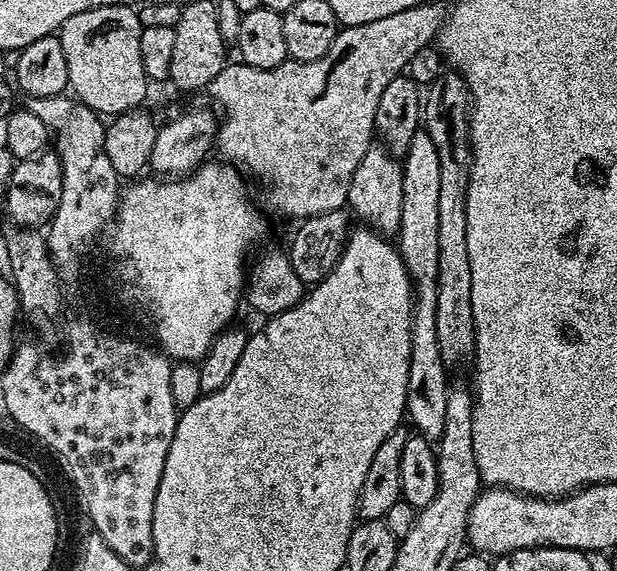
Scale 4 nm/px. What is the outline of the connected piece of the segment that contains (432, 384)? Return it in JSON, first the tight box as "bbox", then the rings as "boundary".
{"bbox":[396,130,450,442],"boundary":[[[420,130],[414,138],[412,138],[412,146],[408,146],[406,155],[401,157],[401,166],[403,170],[403,205],[401,207],[400,226],[396,235],[396,247],[398,253],[402,256],[404,266],[410,275],[410,286],[412,289],[412,315],[410,318],[410,341],[412,342],[412,354],[408,362],[408,394],[406,395],[406,416],[408,420],[414,423],[413,431],[417,435],[423,436],[424,439],[437,442],[444,434],[444,405],[448,402],[448,386],[450,380],[446,372],[448,372],[447,364],[442,361],[440,354],[440,342],[436,338],[436,290],[438,289],[438,263],[440,262],[440,238],[438,237],[438,208],[440,195],[440,154],[436,154],[436,145],[432,143],[432,138],[425,130]]]}

